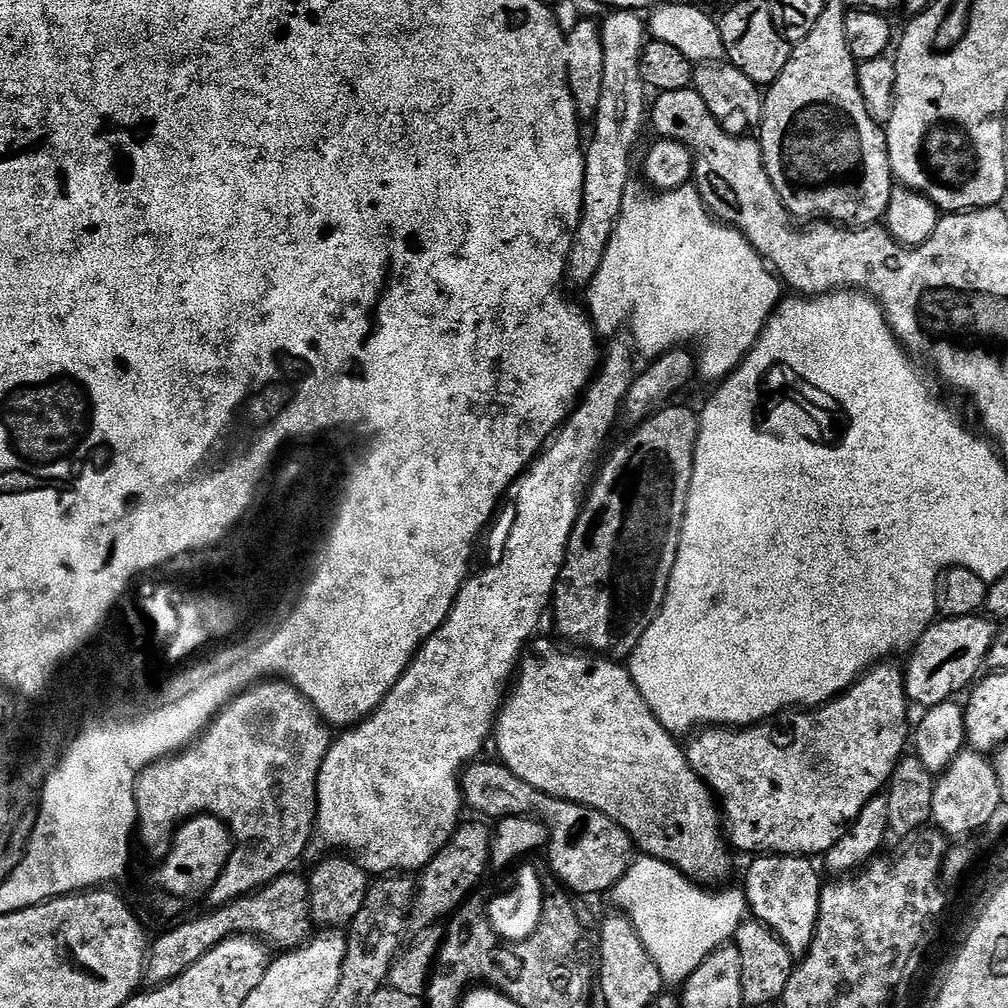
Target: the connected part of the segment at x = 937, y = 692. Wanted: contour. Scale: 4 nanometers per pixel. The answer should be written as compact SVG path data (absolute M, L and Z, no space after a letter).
M980 614L953 620L944 618L933 624L911 653L912 661L909 662L908 668L906 667L906 691L909 701L913 705L921 704L921 709L924 710L949 703L955 697L952 696L955 692L962 691L964 687L967 689L981 675L980 667L983 666L984 660L986 664L989 659L997 635L997 625Z

